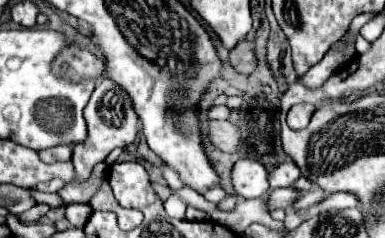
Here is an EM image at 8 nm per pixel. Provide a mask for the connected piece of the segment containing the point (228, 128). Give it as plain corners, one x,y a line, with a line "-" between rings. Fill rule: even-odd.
209,121
209,137
215,147
227,153
237,153
239,129
229,121

